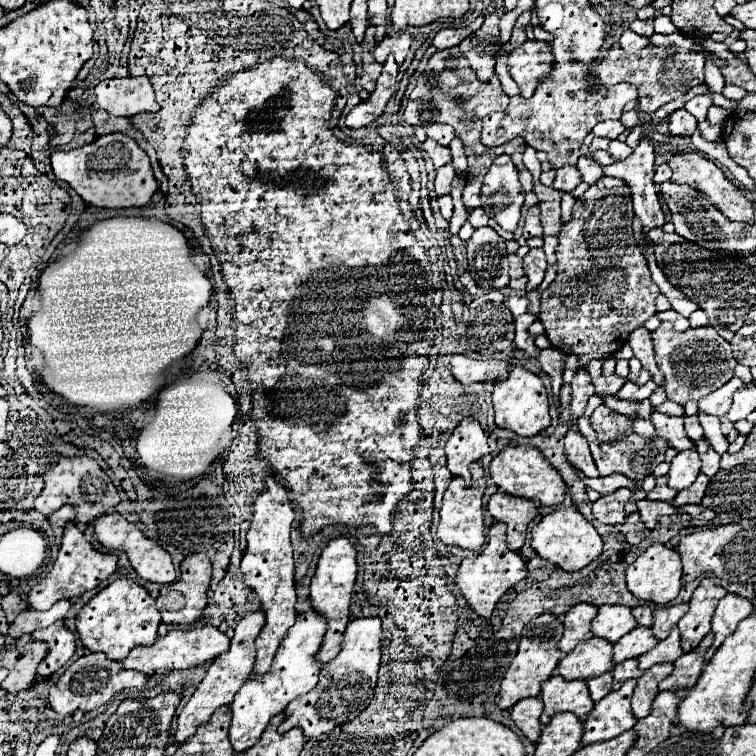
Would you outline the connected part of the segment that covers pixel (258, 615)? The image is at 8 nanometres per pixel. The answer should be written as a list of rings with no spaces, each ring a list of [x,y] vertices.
[[[261,609],[249,611],[249,613],[245,613],[245,615],[241,617],[241,621],[239,621],[237,627],[235,627],[233,647],[229,647],[227,653],[219,655],[219,657],[211,663],[211,667],[207,669],[205,679],[199,683],[195,695],[189,699],[189,703],[183,707],[183,711],[181,711],[181,715],[179,715],[179,727],[177,727],[177,731],[175,731],[175,739],[177,739],[179,743],[187,741],[187,739],[197,731],[199,725],[207,723],[217,707],[221,707],[221,705],[231,705],[235,693],[237,693],[239,687],[249,679],[249,675],[251,675],[251,671],[253,671],[253,665],[255,665],[255,639],[257,639],[257,635],[261,633],[263,625],[265,625],[265,615],[263,615]]]

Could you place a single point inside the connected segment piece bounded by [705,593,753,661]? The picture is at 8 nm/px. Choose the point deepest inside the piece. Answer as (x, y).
(732, 608)

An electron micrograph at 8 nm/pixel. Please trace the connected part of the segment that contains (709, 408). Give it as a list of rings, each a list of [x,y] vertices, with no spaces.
[[[733,377],[731,381],[727,381],[727,383],[725,383],[723,387],[719,387],[717,391],[713,391],[713,393],[701,397],[701,399],[699,399],[699,411],[707,413],[707,415],[717,415],[717,417],[725,415],[725,413],[729,411],[729,407],[731,407],[731,397],[733,397],[733,393],[735,393],[737,389],[741,389],[741,387],[749,387],[749,385],[745,385],[741,379]]]

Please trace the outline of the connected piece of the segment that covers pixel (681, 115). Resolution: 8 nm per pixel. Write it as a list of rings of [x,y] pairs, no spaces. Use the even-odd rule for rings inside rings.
[[[677,109],[669,119],[669,133],[677,137],[691,137],[697,129],[697,119],[685,109]]]

